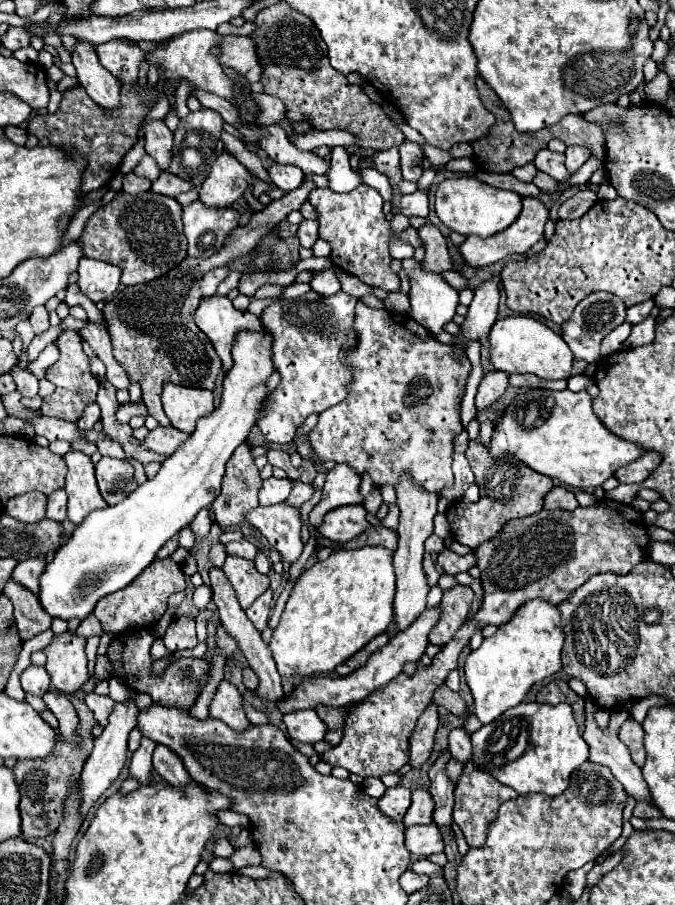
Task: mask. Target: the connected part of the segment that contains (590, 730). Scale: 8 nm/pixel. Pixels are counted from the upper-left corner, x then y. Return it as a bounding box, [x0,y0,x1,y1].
[584,697,654,805]

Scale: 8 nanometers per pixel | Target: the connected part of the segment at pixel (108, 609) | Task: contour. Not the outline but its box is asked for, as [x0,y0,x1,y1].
[94,559,186,635]

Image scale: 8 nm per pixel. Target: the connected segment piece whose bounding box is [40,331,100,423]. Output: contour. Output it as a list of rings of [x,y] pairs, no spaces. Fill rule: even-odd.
[[[62,331],[62,335],[54,341],[54,345],[60,351],[60,359],[46,369],[46,379],[56,385],[56,391],[50,397],[44,397],[40,411],[42,415],[76,423],[86,407],[86,397],[96,397],[100,385],[98,379],[90,373],[90,359],[82,351],[82,339],[76,331]]]

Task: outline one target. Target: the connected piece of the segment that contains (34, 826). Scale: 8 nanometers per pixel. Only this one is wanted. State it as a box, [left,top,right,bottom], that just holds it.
[14,695,98,837]

